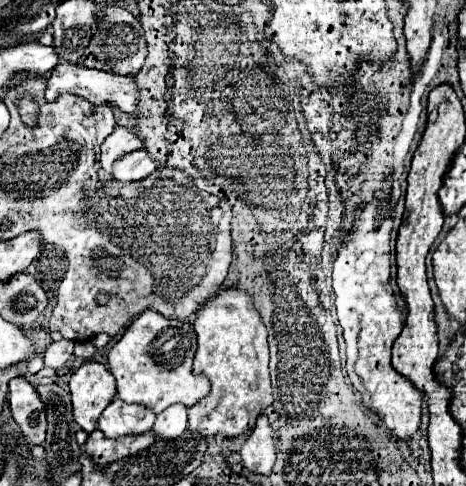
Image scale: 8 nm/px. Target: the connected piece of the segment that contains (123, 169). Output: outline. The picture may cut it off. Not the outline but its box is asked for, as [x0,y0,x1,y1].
[113,148,155,182]

